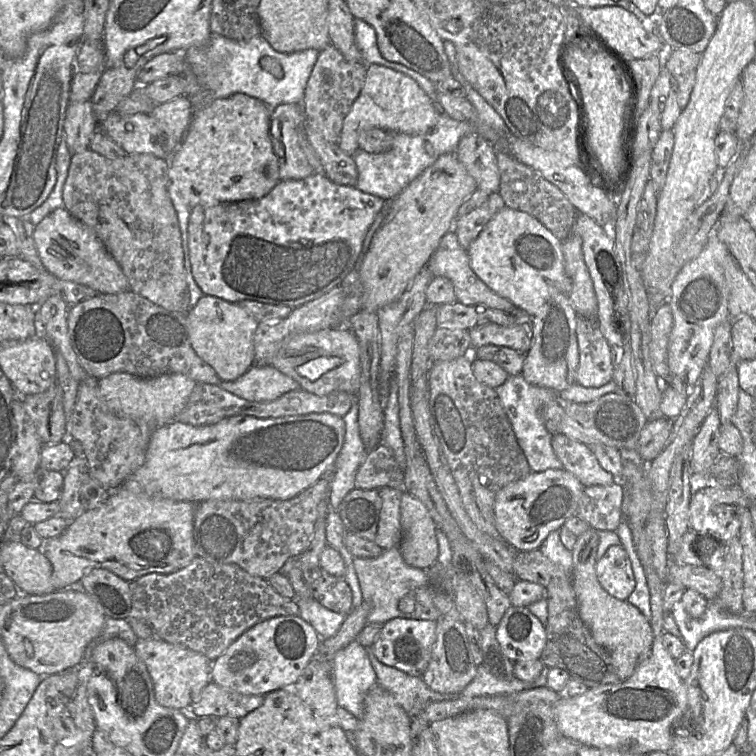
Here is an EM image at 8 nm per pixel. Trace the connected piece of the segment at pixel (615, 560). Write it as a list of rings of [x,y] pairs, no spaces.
[[[620,545],[607,549],[595,567],[602,588],[619,600],[626,600],[635,589],[635,577],[629,556]]]

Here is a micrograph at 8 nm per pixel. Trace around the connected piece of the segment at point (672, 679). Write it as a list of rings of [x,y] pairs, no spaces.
[[[662,633],[654,635],[651,657],[640,663],[627,680],[588,688],[581,695],[560,699],[556,717],[563,736],[587,746],[624,749],[642,755],[670,752],[671,726],[688,708],[687,689],[676,670],[675,659],[664,646]]]

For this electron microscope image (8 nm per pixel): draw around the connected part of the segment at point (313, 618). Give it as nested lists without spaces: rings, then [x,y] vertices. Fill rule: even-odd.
[[[313,597],[295,598],[299,616],[309,623],[321,639],[334,636],[342,626],[346,615],[331,611]]]

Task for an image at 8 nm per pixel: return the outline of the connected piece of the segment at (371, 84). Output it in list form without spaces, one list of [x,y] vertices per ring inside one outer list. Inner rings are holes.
[[[370,64],[364,85],[349,113],[344,119],[339,147],[354,156],[360,150],[360,133],[369,128],[379,128],[391,133],[424,134],[438,123],[441,110],[431,97],[411,77],[382,65]]]

